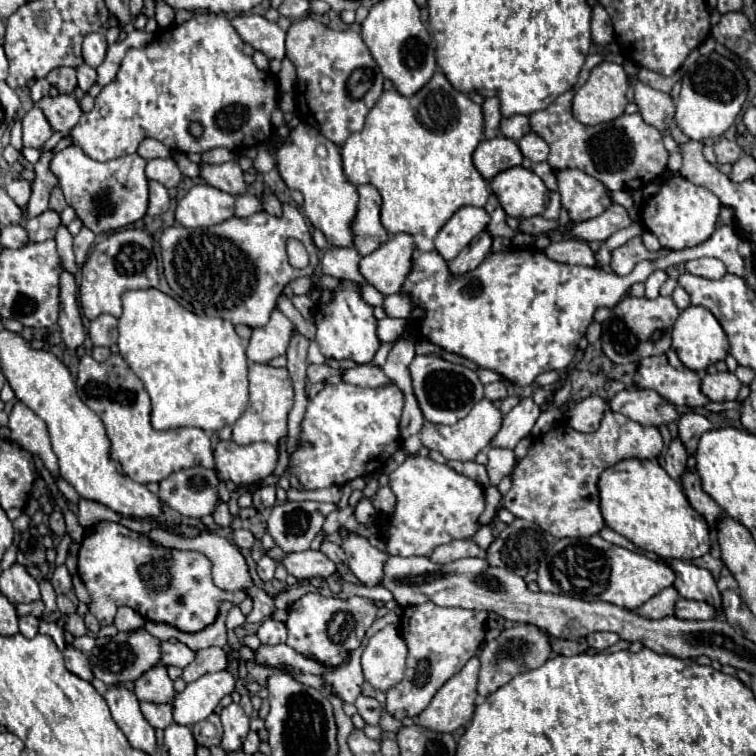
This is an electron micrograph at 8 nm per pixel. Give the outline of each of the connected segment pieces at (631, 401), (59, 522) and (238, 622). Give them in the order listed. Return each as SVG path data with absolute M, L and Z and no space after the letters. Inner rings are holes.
M625 388L611 398L609 406L613 412L621 412L639 424L661 426L679 416L673 404L649 388Z
M53 512L51 516L49 516L49 528L51 528L51 532L55 534L55 536L63 536L65 534L65 520L63 520L63 514L61 512Z
M233 605L227 615L226 627L228 630L242 626L246 621L246 616L241 612L239 606Z

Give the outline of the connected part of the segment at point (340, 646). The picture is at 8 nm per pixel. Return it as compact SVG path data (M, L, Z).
M307 592L289 608L289 618L285 622L289 632L287 644L303 656L315 658L329 666L339 666L349 658L351 648L361 646L367 628L375 622L375 616L377 608L369 598L351 596L341 600L335 596L323 596L319 592Z

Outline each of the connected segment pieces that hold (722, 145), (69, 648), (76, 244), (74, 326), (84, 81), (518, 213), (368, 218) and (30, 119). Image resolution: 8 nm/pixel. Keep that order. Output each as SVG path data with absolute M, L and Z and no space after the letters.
M727 138L717 140L715 146L713 146L713 150L715 150L715 156L717 156L719 164L733 164L743 154L743 150L739 148L739 144L735 140L727 140Z
M67 644L63 650L63 656L65 656L65 666L69 672L77 674L83 680L89 680L89 682L93 680L93 674L89 670L89 662L81 650L77 650L73 644Z
M81 228L81 232L73 238L73 250L75 250L75 262L77 266L81 266L87 258L87 252L91 248L91 244L95 242L95 234L89 228Z
M65 268L61 272L61 304L57 324L61 326L63 342L67 348L79 348L83 344L85 328L77 306L77 282L75 276Z
M81 64L81 66L77 68L77 80L79 80L79 88L81 88L83 92L87 92L87 90L95 84L95 80L97 80L95 68L91 68L91 66L87 66L87 64Z
M523 166L499 172L489 180L489 186L507 216L531 218L543 214L549 202L549 190L543 180Z
M359 186L359 208L353 222L355 248L361 256L375 252L381 244L389 240L387 230L381 224L381 194L373 186Z
M33 106L25 118L21 120L23 122L23 146L31 146L31 148L37 148L41 150L43 144L51 138L53 130L47 122L47 118L43 116L41 108Z

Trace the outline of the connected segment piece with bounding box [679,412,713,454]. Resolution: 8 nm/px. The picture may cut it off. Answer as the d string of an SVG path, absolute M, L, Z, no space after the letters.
M695 412L683 414L679 418L679 438L683 440L683 444L685 444L685 448L687 448L689 454L695 454L697 442L701 438L701 434L707 432L707 430L711 430L711 428L713 428L711 422L705 416L695 414Z

